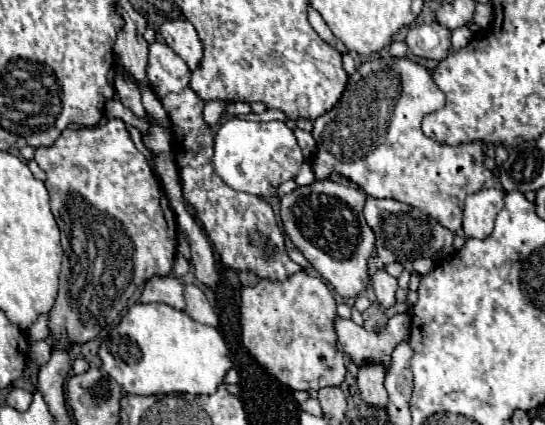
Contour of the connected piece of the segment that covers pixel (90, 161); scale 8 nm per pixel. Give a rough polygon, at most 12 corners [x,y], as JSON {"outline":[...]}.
{"outline":[[126,125],[66,129],[46,173],[72,347],[170,275],[178,225]]}

